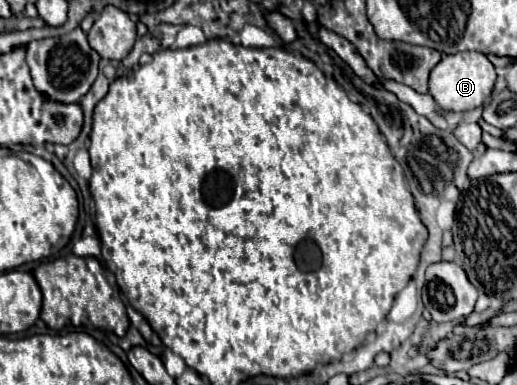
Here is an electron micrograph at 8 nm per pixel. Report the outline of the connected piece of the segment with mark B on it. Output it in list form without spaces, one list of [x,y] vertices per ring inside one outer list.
[[[464,51],[456,55],[446,55],[430,73],[430,95],[444,111],[472,111],[492,95],[496,83],[496,69],[490,59],[478,51]]]

